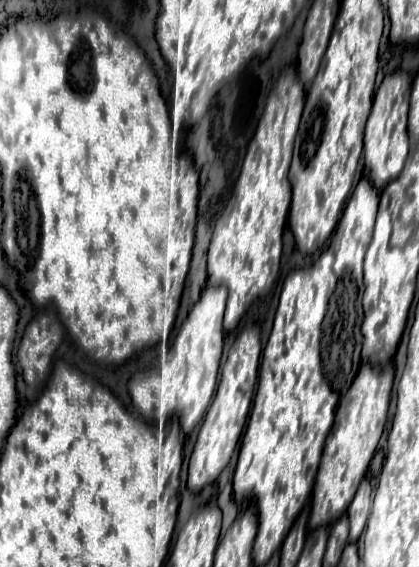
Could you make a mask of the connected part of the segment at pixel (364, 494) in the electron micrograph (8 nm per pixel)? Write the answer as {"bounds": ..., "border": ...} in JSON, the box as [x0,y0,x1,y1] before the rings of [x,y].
{"bounds":[347,477,371,541],"border":[[[363,477],[363,481],[359,483],[359,489],[347,509],[347,515],[349,515],[349,523],[351,523],[351,531],[349,531],[349,541],[357,541],[365,523],[367,523],[367,517],[369,517],[369,511],[371,511],[371,485],[369,485],[369,479]]]}

